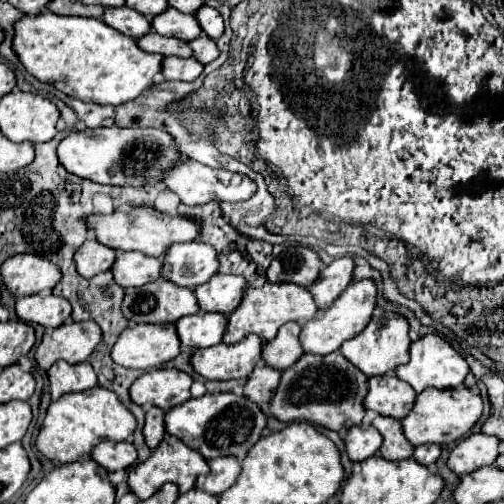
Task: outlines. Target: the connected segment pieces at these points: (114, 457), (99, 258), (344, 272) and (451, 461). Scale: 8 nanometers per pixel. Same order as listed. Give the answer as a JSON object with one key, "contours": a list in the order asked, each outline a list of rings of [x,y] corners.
{"contours":[[[[102,441],[94,447],[92,459],[112,473],[112,471],[130,467],[136,461],[136,449],[132,443],[126,443],[126,441],[120,441],[120,443]]],[[[96,239],[84,241],[84,245],[74,255],[76,271],[86,279],[90,279],[102,271],[108,271],[112,267],[114,259],[116,259],[114,249],[98,243]]],[[[340,257],[334,263],[322,267],[318,279],[308,287],[320,311],[328,309],[336,301],[336,297],[352,283],[352,271],[354,261],[350,257]]],[[[472,433],[450,451],[446,465],[456,475],[464,475],[478,467],[492,465],[498,457],[498,445],[500,445],[500,441],[492,435]]]]}

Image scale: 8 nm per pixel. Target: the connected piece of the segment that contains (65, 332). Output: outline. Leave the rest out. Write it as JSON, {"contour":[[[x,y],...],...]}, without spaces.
{"contour":[[[66,321],[62,327],[46,329],[42,343],[36,347],[34,359],[46,371],[54,361],[64,359],[66,363],[88,361],[94,347],[100,343],[102,331],[96,323]]]}

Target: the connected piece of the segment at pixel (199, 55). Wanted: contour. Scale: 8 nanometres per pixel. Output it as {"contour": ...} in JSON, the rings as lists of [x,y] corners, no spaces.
{"contour":[[[200,35],[198,39],[190,41],[190,49],[194,51],[194,59],[200,61],[200,63],[210,63],[212,59],[218,57],[218,47],[216,47],[216,41],[214,39],[208,39],[206,35]]]}

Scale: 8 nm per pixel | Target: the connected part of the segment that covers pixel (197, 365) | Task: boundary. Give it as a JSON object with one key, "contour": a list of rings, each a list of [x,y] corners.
{"contour":[[[246,335],[246,339],[226,345],[200,347],[192,353],[190,365],[198,375],[210,381],[248,377],[254,365],[260,361],[262,339],[258,335]]]}

